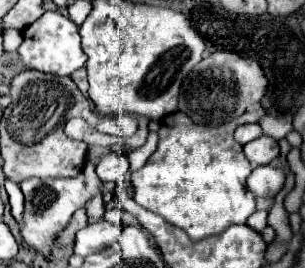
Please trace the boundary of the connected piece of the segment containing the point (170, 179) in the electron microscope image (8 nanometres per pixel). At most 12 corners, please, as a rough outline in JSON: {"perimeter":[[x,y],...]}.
{"perimeter":[[164,117],[130,175],[134,201],[194,241],[256,211],[234,141],[216,127]]}

